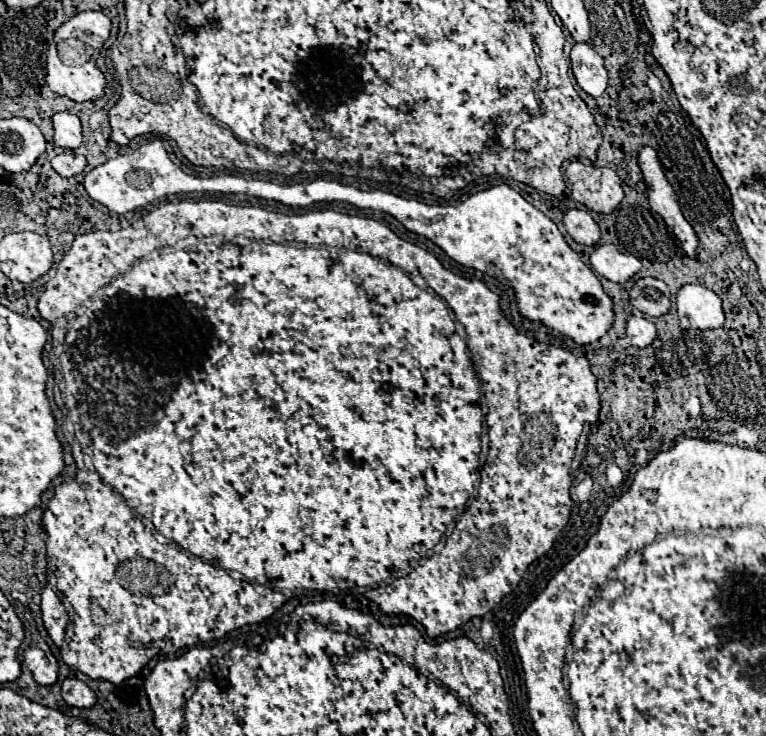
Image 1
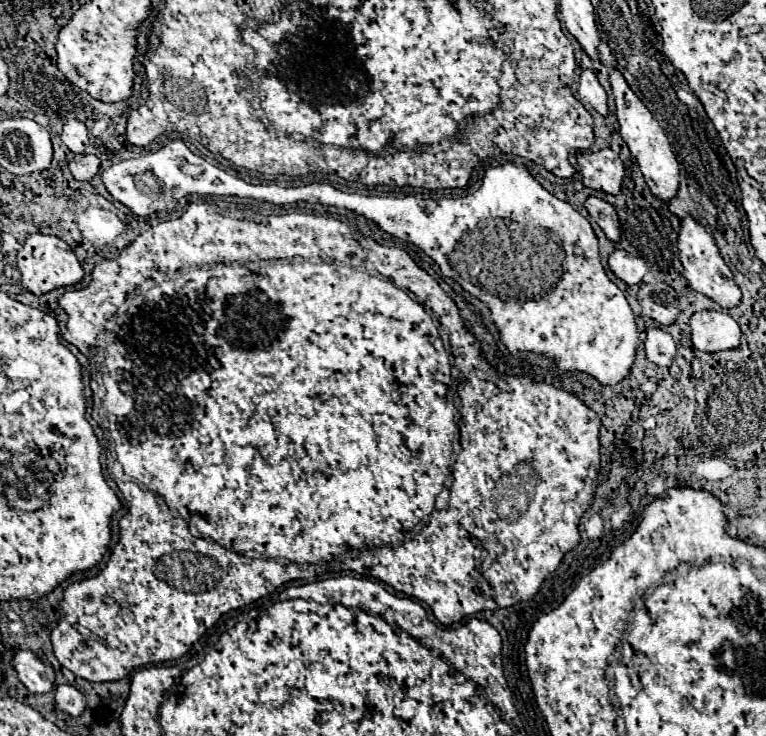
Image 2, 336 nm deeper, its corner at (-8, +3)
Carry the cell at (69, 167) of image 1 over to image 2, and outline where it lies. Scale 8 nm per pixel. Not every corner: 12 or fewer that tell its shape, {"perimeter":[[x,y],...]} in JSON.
{"perimeter":[[75,155],[69,169],[77,181],[99,171],[95,155]]}

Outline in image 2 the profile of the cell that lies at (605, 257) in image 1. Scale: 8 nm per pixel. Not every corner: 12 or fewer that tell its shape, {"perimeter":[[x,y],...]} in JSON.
{"perimeter":[[627,251],[609,255],[609,269],[627,285],[643,283],[649,271]]}

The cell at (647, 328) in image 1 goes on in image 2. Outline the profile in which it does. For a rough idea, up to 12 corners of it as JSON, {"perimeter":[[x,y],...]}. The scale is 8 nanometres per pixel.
{"perimeter":[[647,329],[645,351],[655,365],[671,367],[677,345],[665,329]]}

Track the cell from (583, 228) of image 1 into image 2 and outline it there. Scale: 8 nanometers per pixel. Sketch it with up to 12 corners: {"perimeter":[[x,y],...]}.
{"perimeter":[[591,195],[585,209],[607,239],[619,239],[619,217],[611,203]]}

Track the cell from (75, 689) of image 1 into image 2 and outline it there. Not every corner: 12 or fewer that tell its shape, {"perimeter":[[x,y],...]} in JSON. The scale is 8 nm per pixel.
{"perimeter":[[57,685],[57,707],[77,717],[85,697],[71,685]]}

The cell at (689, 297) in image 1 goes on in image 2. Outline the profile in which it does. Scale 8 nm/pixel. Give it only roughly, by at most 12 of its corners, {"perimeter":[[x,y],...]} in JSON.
{"perimeter":[[725,311],[691,317],[699,351],[737,349],[741,329]]}

